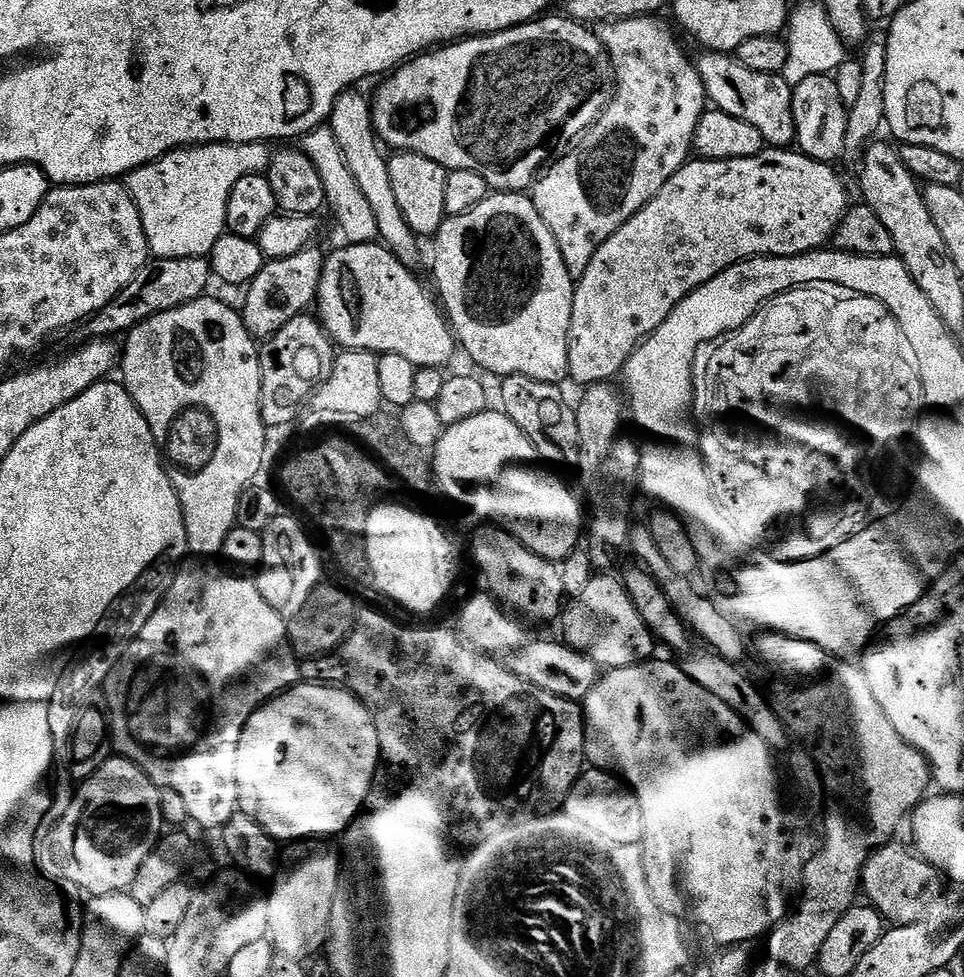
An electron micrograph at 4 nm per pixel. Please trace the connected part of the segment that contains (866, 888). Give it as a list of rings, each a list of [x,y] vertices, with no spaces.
[[[893,842],[876,849],[864,867],[863,895],[868,895],[867,903],[892,926],[918,924],[929,919],[933,915],[932,907],[944,892],[942,873],[905,844]]]

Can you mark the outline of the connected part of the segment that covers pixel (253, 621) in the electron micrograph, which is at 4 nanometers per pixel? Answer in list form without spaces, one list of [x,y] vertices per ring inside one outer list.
[[[196,562],[200,564],[185,563],[183,567],[173,576],[162,602],[150,614],[146,626],[133,638],[131,644],[124,650],[124,655],[116,663],[116,669],[108,675],[106,689],[108,688],[107,715],[110,717],[110,735],[115,751],[126,760],[133,760],[145,774],[151,778],[157,788],[170,788],[177,791],[182,799],[186,801],[189,821],[194,825],[201,824],[204,828],[216,828],[223,830],[226,822],[234,818],[239,809],[240,799],[238,798],[238,742],[242,742],[242,730],[246,722],[256,713],[262,705],[267,704],[281,692],[294,685],[301,683],[300,664],[295,652],[292,650],[292,643],[288,641],[289,621],[258,594],[258,586],[255,579],[243,580],[235,571],[223,572],[216,562]]]

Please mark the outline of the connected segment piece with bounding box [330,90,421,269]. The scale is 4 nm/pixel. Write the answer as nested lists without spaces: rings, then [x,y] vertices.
[[[345,90],[334,102],[330,127],[348,164],[350,174],[356,179],[359,189],[366,194],[366,201],[370,202],[371,209],[374,210],[375,221],[378,222],[380,231],[379,239],[403,264],[415,269],[416,263],[420,260],[421,241],[416,233],[410,230],[406,218],[402,218],[402,210],[398,210],[398,198],[394,198],[394,186],[390,186],[389,157],[380,153],[382,144],[372,121],[369,97],[367,95],[364,97],[362,93],[356,91],[360,90]]]

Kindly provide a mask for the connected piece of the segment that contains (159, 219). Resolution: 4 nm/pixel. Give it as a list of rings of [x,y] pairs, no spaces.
[[[267,143],[258,144],[198,144],[167,152],[162,158],[129,172],[126,187],[138,206],[142,218],[142,230],[146,234],[149,253],[162,259],[211,257],[214,242],[221,233],[212,228],[223,229],[226,206],[230,202],[230,190],[242,178],[267,173],[270,148]]]

